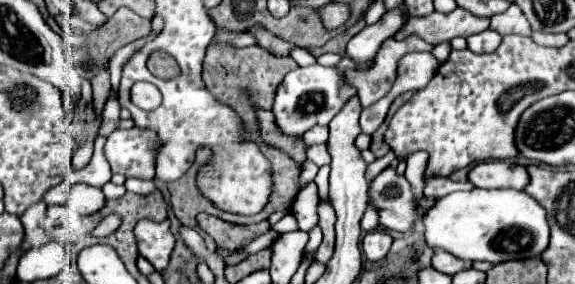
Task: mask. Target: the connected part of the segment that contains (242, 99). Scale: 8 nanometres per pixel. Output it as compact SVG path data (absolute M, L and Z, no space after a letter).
M211 43L207 47L207 55L203 61L203 83L215 99L229 105L241 117L243 125L247 127L247 133L257 133L257 119L253 113L253 105L271 109L275 87L281 83L281 77L285 77L285 73L295 67L297 63L293 59L273 55L263 47L235 49L231 45Z

